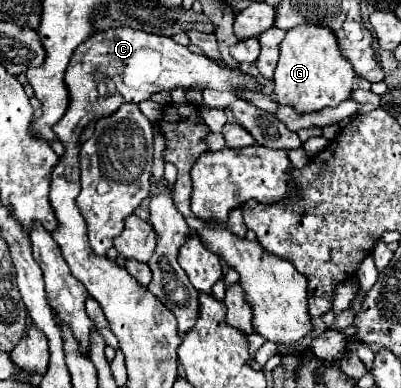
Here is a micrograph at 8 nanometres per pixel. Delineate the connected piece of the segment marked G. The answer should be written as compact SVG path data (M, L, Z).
M299 25L287 31L281 43L279 63L275 67L275 101L279 105L289 105L297 113L313 113L325 107L337 107L347 101L353 91L355 71L351 63L343 61L335 35L329 29L317 25Z

